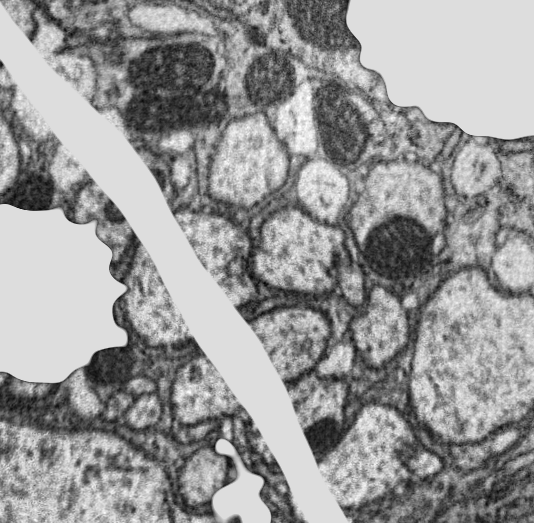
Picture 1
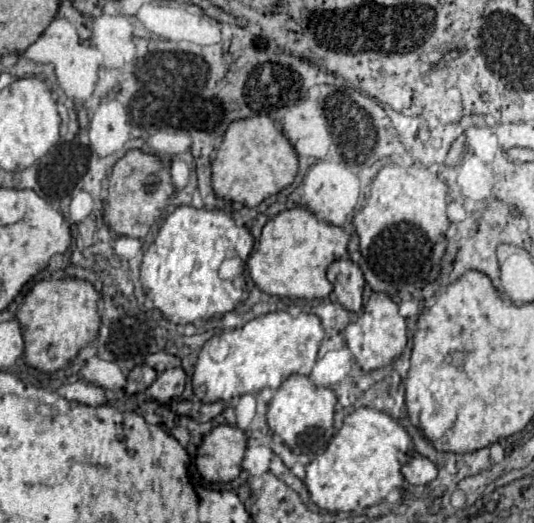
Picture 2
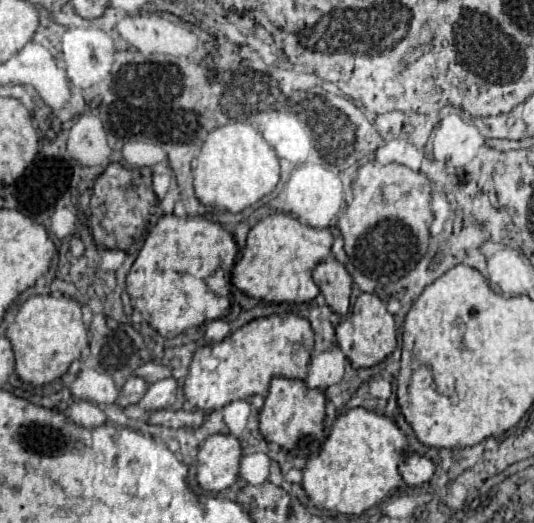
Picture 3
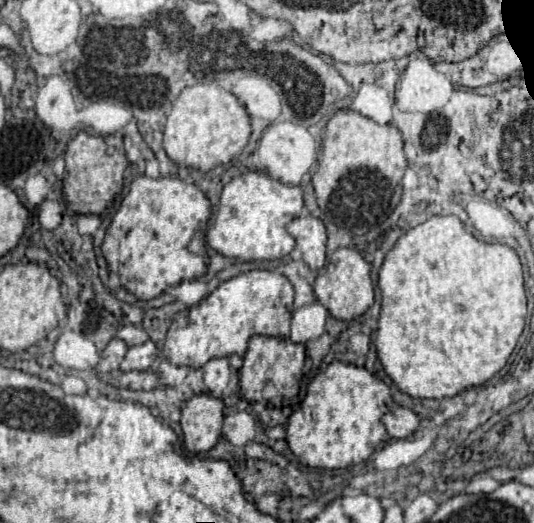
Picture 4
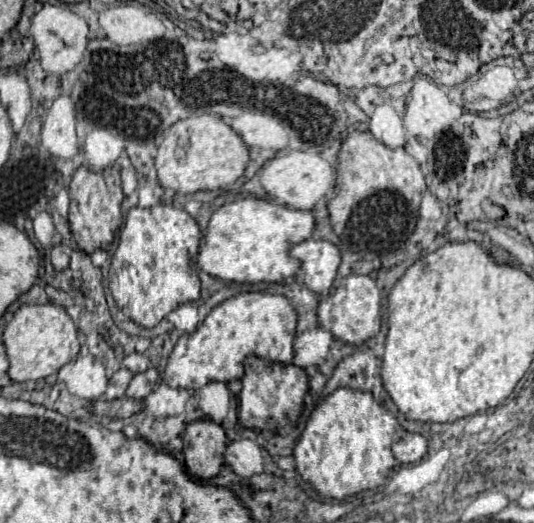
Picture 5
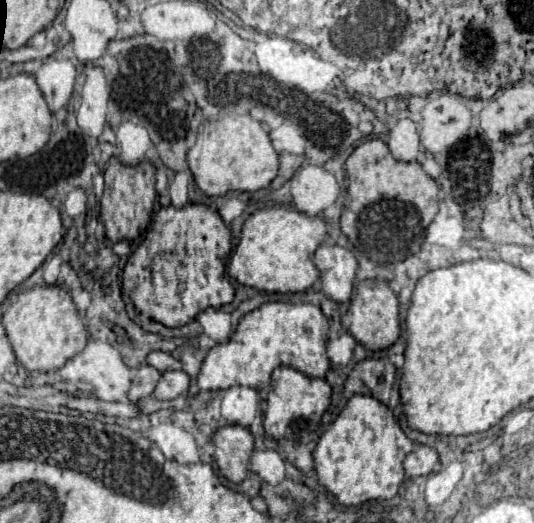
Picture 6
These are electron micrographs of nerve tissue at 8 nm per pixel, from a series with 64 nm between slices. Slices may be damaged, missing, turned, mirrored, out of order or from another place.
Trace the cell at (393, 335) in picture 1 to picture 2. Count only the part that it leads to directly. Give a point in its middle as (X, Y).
(379, 337)

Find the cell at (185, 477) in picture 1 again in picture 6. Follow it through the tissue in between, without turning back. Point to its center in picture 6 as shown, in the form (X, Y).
(233, 445)

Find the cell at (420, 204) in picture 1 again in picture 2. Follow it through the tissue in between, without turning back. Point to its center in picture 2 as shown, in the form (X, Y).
(402, 235)

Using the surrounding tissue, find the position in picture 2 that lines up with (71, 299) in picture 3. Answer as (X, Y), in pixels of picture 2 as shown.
(84, 282)

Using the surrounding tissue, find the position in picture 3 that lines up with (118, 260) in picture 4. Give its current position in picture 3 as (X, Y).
(143, 294)

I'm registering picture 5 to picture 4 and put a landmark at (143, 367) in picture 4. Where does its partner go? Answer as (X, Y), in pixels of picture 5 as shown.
(145, 395)

